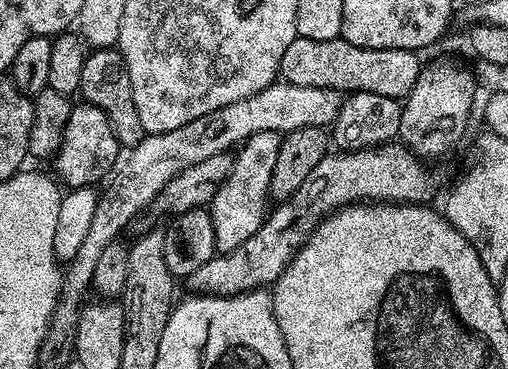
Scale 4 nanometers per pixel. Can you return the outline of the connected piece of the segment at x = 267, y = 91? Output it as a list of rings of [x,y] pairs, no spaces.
[[[273,82],[238,102],[230,102],[230,106],[222,106],[202,118],[194,118],[194,122],[186,122],[186,126],[178,126],[178,130],[162,134],[149,132],[144,135],[142,142],[138,142],[138,146],[121,150],[107,177],[108,189],[99,193],[97,210],[94,211],[90,230],[87,231],[78,254],[67,261],[66,271],[63,273],[64,285],[60,288],[60,300],[48,324],[47,351],[49,348],[52,352],[60,352],[63,348],[73,347],[80,309],[86,300],[84,294],[92,288],[94,269],[102,250],[106,250],[106,246],[121,239],[120,231],[143,208],[151,209],[152,203],[166,186],[166,182],[173,180],[179,172],[186,171],[188,167],[198,166],[198,162],[206,162],[206,158],[214,158],[214,154],[235,149],[249,136],[259,132],[283,134],[299,128],[324,128],[331,125],[340,113],[341,103],[341,93],[329,88]]]

